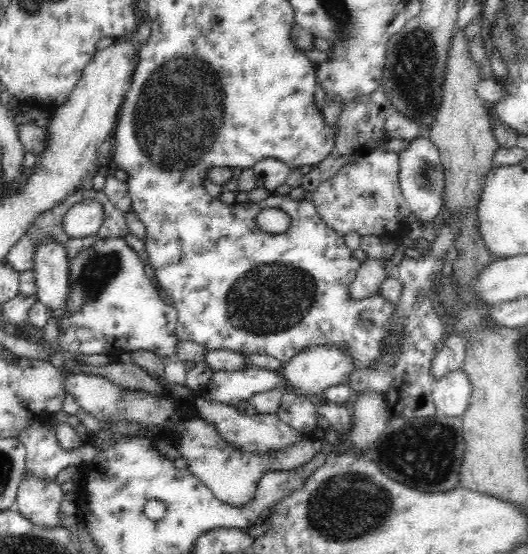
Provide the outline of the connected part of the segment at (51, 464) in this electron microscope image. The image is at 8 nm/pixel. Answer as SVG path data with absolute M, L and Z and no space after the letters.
M41 423L29 424L17 438L26 446L26 472L33 473L41 480L55 480L55 476L57 476L63 468L67 468L68 466L84 466L92 462L101 451L108 449L108 446L105 448L103 444L85 441L77 450L67 451L60 445L57 439L57 433L55 433L51 423L45 425Z

